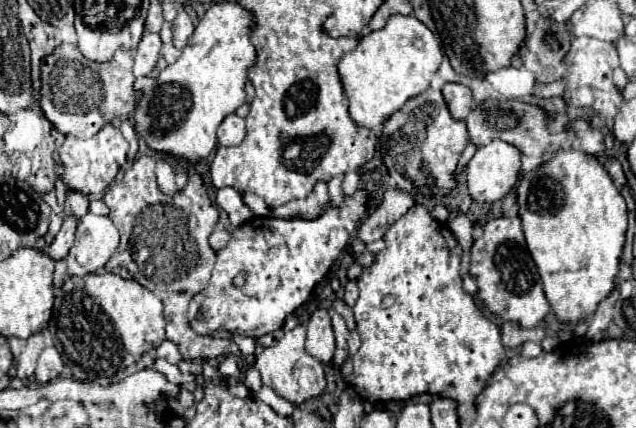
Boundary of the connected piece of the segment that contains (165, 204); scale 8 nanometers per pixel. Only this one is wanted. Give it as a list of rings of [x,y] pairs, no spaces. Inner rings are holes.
[[[140,155],[132,161],[130,169],[126,169],[122,177],[108,187],[102,199],[110,207],[110,219],[122,235],[118,251],[110,259],[110,267],[126,267],[128,271],[132,271],[134,279],[142,287],[158,293],[164,303],[164,309],[188,309],[188,301],[196,293],[202,293],[206,289],[214,267],[214,251],[208,245],[208,237],[218,221],[218,211],[208,201],[200,175],[188,175],[188,185],[184,189],[176,191],[174,195],[166,195],[158,189],[154,181],[154,159],[148,155]]]

